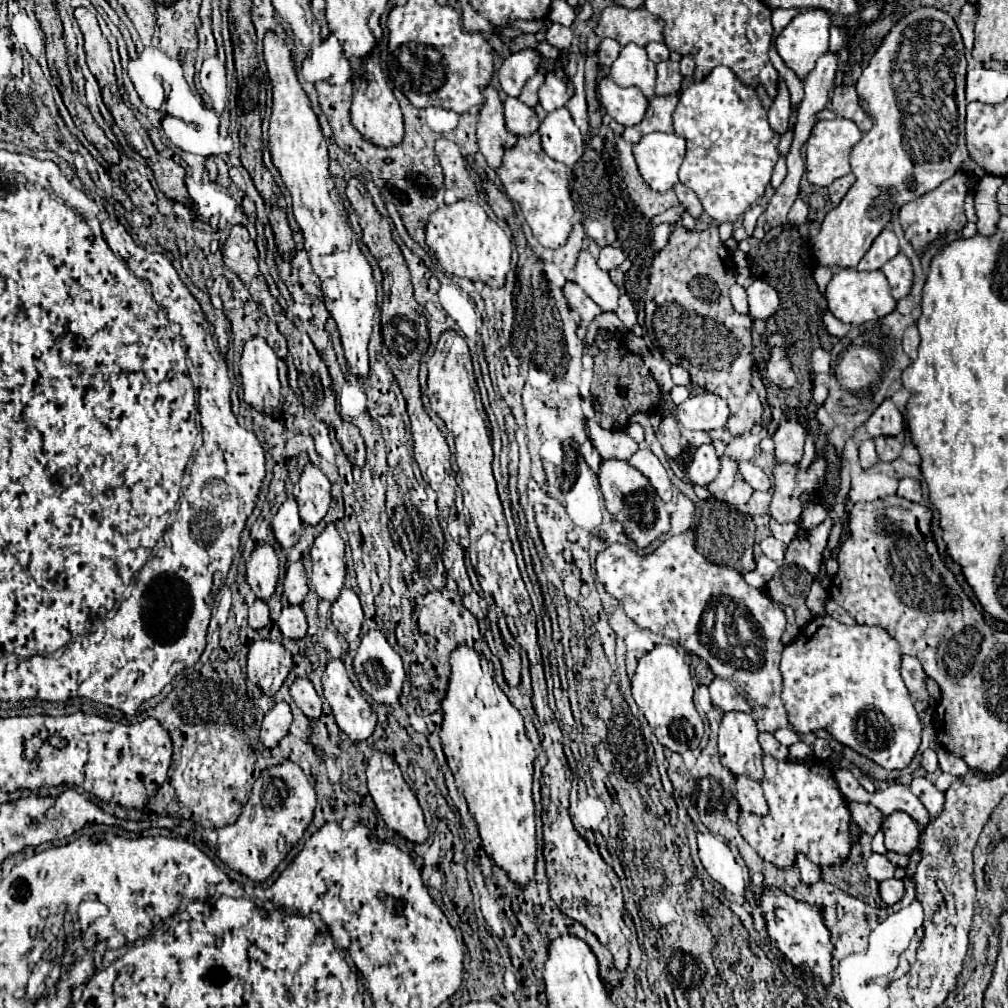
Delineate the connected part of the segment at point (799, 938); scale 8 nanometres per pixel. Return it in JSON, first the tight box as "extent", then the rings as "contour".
{"extent":[759,887,833,987],"contour":[[[765,887],[759,899],[759,907],[765,917],[767,925],[767,935],[771,939],[771,945],[787,957],[795,969],[799,971],[811,971],[815,979],[823,987],[829,987],[833,983],[833,943],[831,943],[831,933],[821,921],[821,909],[815,905],[809,905],[805,901],[797,901],[789,897],[785,891],[779,887]]]}

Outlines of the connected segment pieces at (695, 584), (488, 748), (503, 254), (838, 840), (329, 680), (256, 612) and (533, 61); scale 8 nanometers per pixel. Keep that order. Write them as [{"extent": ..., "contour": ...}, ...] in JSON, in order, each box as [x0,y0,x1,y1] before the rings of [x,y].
[{"extent":[595,531,789,733],"contour":[[[687,531],[687,533],[683,533],[683,535],[677,535],[677,537],[667,539],[659,549],[655,549],[651,555],[645,555],[645,557],[641,557],[637,551],[629,549],[627,545],[613,543],[611,547],[607,547],[605,551],[601,551],[601,553],[597,555],[597,565],[595,565],[595,567],[597,567],[597,577],[599,577],[599,581],[603,583],[605,591],[607,591],[611,597],[615,597],[615,599],[625,607],[625,613],[627,613],[639,627],[645,627],[645,629],[649,629],[649,631],[653,631],[653,633],[659,631],[661,635],[665,635],[665,637],[669,637],[671,641],[679,643],[687,653],[699,655],[701,659],[705,659],[705,661],[709,663],[711,671],[713,671],[717,677],[727,679],[729,683],[737,685],[737,689],[743,691],[747,703],[749,703],[751,709],[753,709],[751,715],[755,717],[755,723],[757,723],[757,729],[759,729],[759,731],[775,733],[779,727],[787,727],[787,725],[789,725],[785,707],[783,707],[783,703],[781,703],[781,671],[779,671],[779,659],[781,659],[781,653],[783,653],[783,647],[785,647],[785,645],[781,643],[781,635],[783,635],[783,629],[785,629],[785,613],[783,613],[783,609],[781,609],[765,591],[747,585],[745,579],[743,579],[743,575],[741,575],[739,571],[729,569],[729,567],[719,567],[719,565],[713,565],[711,561],[707,561],[707,559],[695,549],[693,531]]]},{"extent":[441,645,537,887],"contour":[[[463,645],[463,647],[457,647],[453,653],[451,653],[451,679],[449,679],[449,689],[447,689],[447,695],[441,703],[445,715],[443,715],[443,727],[441,727],[441,741],[443,741],[443,753],[447,757],[447,765],[455,777],[455,785],[457,785],[457,791],[465,797],[467,805],[469,805],[469,813],[473,815],[477,827],[479,827],[479,833],[481,833],[481,839],[483,839],[483,849],[485,853],[495,861],[495,865],[499,869],[503,869],[507,873],[507,877],[517,883],[519,887],[525,887],[533,875],[535,875],[535,863],[537,863],[537,845],[535,845],[535,806],[532,797],[532,781],[533,781],[533,771],[534,771],[534,761],[537,757],[529,737],[525,735],[525,727],[523,727],[523,717],[521,713],[509,703],[507,695],[499,689],[499,685],[495,683],[493,679],[493,665],[481,655],[477,653],[475,649]]]},{"extent":[425,199,513,287],"contour":[[[461,199],[453,205],[439,207],[435,213],[429,215],[425,233],[427,233],[425,243],[435,253],[439,265],[443,267],[443,271],[447,275],[481,281],[489,287],[505,285],[505,275],[509,271],[509,261],[511,261],[511,251],[513,251],[511,239],[483,211],[483,207],[479,203]]]},{"extent":[739,755,851,867],"contour":[[[765,755],[763,767],[765,767],[765,777],[761,781],[761,787],[765,791],[769,815],[757,817],[753,813],[741,813],[739,831],[745,837],[745,841],[765,861],[771,861],[777,867],[791,867],[795,863],[797,853],[805,853],[807,859],[815,865],[835,865],[835,863],[841,863],[843,859],[847,859],[849,845],[851,845],[851,837],[849,837],[851,813],[847,809],[843,795],[837,789],[833,773],[819,759],[809,759],[805,763],[797,763],[797,761],[777,761],[769,755]]]},{"extent":[323,659,377,741],"contour":[[[331,659],[323,673],[323,697],[331,705],[335,721],[351,741],[365,741],[377,723],[367,699],[353,687],[341,659]]]},{"extent":[247,599,269,631],"contour":[[[255,599],[255,603],[249,607],[247,621],[249,621],[249,627],[255,631],[267,627],[269,625],[269,607],[261,599]]]},{"extent":[499,49,541,97],"contour":[[[523,49],[507,57],[499,69],[499,83],[509,97],[517,97],[523,85],[537,75],[541,55],[535,49]]]}]

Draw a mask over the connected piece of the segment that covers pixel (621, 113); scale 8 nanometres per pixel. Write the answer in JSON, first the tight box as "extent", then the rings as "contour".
{"extent":[597,77,647,127],"contour":[[[603,77],[597,87],[599,101],[607,115],[611,115],[617,123],[629,127],[637,125],[647,111],[647,97],[637,87],[619,87],[611,77]]]}

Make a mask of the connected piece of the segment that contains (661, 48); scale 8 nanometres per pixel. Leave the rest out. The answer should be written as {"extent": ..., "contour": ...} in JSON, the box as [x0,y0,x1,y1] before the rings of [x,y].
{"extent":[645,43,669,63],"contour":[[[649,43],[645,49],[647,49],[649,59],[653,63],[661,63],[661,61],[667,61],[669,59],[669,49],[667,49],[665,43]]]}

